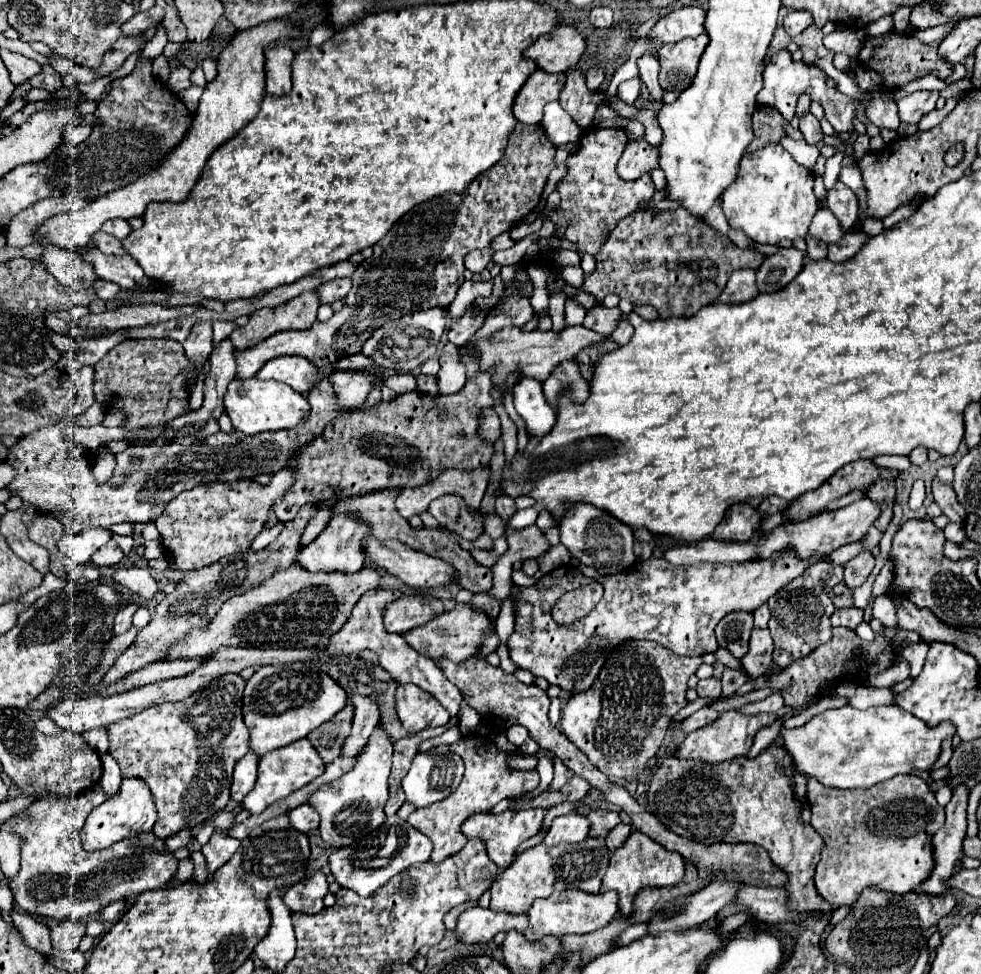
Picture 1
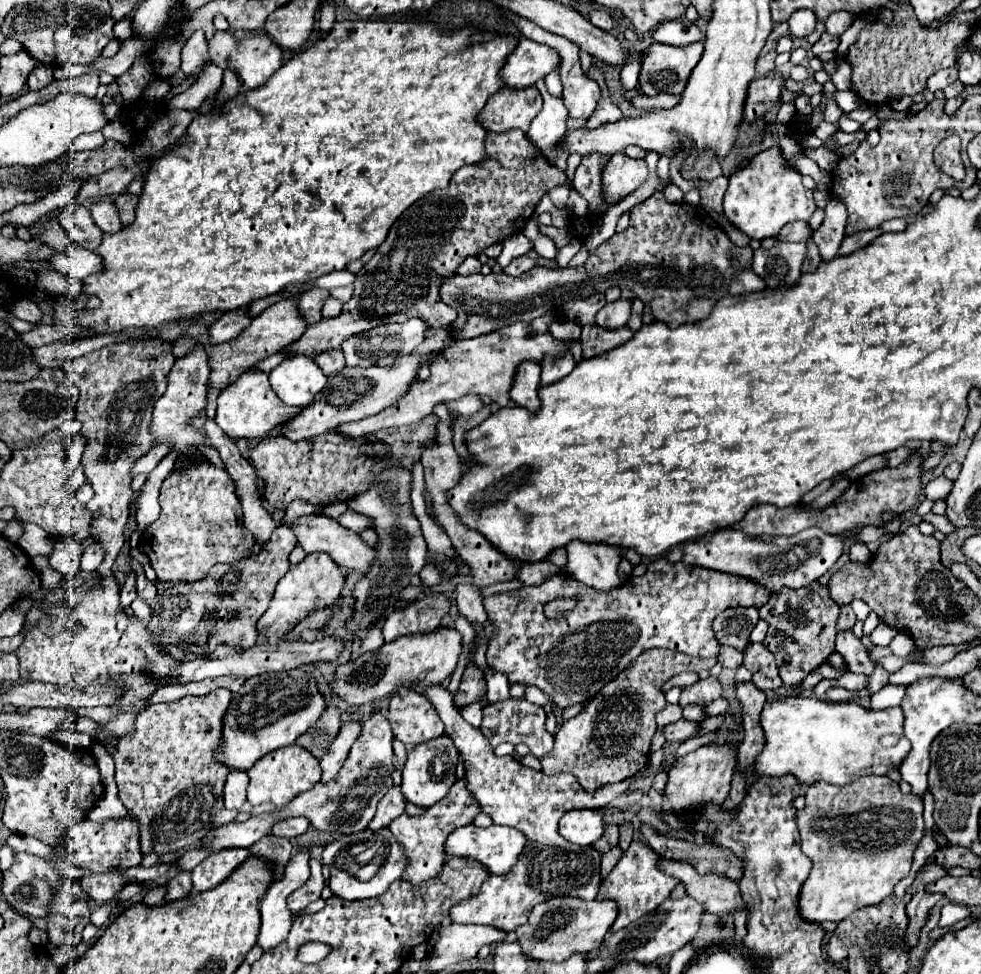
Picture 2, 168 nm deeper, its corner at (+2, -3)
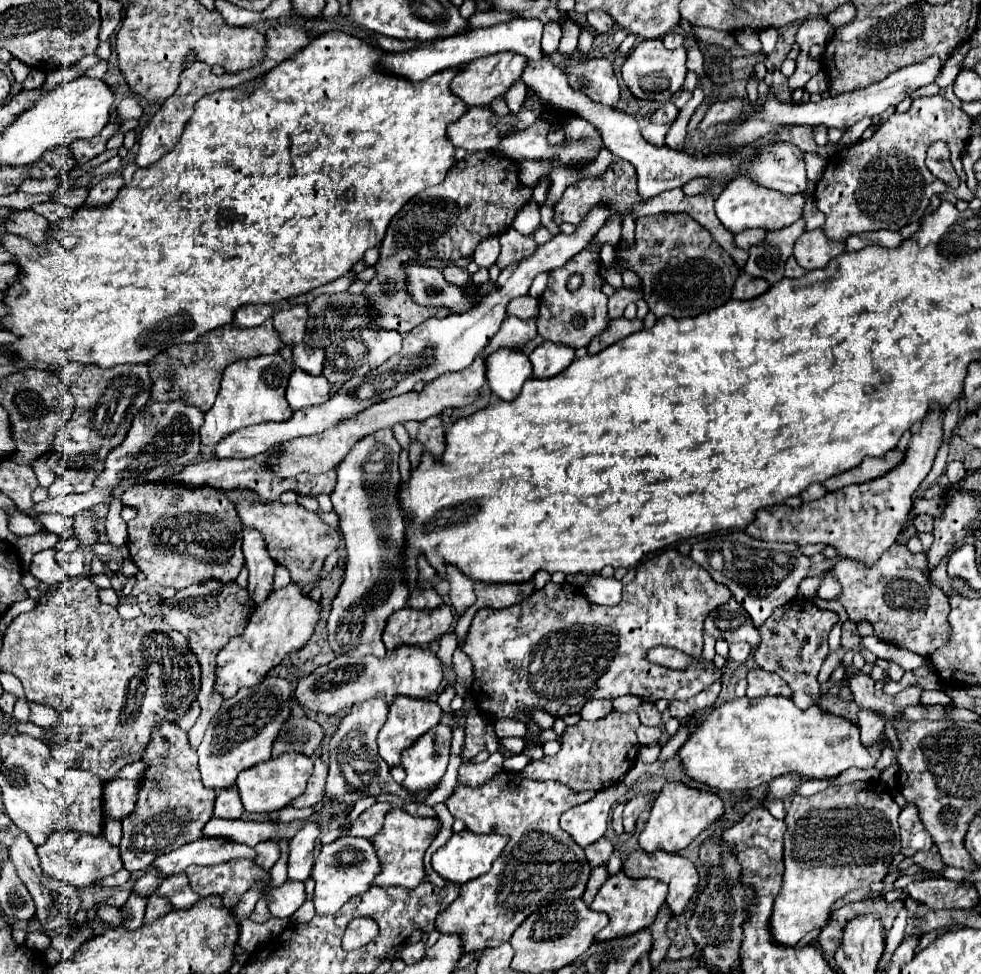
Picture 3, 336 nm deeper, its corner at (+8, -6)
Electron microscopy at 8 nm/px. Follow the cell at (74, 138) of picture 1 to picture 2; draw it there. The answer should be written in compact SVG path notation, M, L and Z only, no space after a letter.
M89 133L89 135L81 135L79 139L75 139L73 149L97 149L105 143L103 133Z

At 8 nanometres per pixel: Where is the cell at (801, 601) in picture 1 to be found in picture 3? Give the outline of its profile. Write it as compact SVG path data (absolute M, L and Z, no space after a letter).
M795 598L793 602L779 606L757 628L761 642L753 654L755 662L761 668L779 674L787 682L789 688L793 690L793 702L797 702L797 706L801 708L817 704L817 698L819 698L817 674L829 654L827 636L837 622L839 622L839 614L831 610L821 610L807 598Z

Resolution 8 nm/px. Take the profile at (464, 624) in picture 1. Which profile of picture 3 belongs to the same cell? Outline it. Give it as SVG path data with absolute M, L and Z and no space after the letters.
M401 644L395 650L389 650L385 658L377 656L351 658L347 654L337 656L333 662L319 666L315 672L301 678L295 688L295 698L303 708L333 716L341 712L345 714L351 710L353 704L371 698L385 700L387 704L397 694L411 698L431 698L437 692L441 680L443 680L443 662L431 648Z

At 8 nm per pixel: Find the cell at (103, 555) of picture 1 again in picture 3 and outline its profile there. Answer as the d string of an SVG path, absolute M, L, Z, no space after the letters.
M59 552L57 560L59 560L59 564L63 566L63 570L65 570L65 574L69 578L75 578L75 576L83 574L83 568L85 568L85 556L83 556L83 552L71 552L71 554Z

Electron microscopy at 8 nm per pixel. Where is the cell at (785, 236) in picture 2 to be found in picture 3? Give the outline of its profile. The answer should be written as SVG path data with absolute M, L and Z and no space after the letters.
M763 228L745 230L745 232L741 232L741 234L737 234L737 236L735 236L735 244L737 244L739 248L743 248L743 250L749 250L751 246L755 246L755 244L763 242L767 234L769 234L769 230L763 230Z

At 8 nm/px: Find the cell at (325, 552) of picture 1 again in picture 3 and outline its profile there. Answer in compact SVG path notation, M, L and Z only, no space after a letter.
M291 582L281 590L273 590L263 604L255 608L245 632L231 638L217 656L217 690L223 694L223 698L231 698L241 686L253 686L255 682L261 682L261 678L265 678L265 674L287 654L303 648L313 634L319 614L321 602L313 600L299 584Z

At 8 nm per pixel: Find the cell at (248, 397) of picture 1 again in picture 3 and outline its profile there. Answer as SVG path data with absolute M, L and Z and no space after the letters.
M279 354L237 360L229 368L225 368L217 400L213 408L205 412L205 422L201 426L201 442L205 446L215 446L225 436L233 434L239 428L259 422L269 422L269 420L275 422L289 420L293 410L285 402L285 382L289 380L291 372L293 366L285 362Z

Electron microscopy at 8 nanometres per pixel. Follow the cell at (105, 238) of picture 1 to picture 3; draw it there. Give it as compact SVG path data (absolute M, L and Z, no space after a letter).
M45 202L45 204L35 204L31 210L35 210L37 214L43 214L51 226L55 226L57 222L69 218L69 208L59 204L59 202Z

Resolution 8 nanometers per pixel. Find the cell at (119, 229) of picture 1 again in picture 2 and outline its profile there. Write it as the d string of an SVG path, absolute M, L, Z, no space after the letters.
M97 199L93 205L91 205L91 215L97 223L97 227L103 231L103 233L119 233L121 231L121 221L119 221L119 213L117 213L117 207L111 199Z

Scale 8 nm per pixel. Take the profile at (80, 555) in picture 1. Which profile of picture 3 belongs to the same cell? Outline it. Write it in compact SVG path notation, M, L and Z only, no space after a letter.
M49 548L49 550L35 554L29 572L47 586L57 586L67 580L61 564L57 562L57 548Z

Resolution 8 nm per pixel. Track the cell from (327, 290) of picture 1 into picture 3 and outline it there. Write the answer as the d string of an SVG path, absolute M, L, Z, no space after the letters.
M295 304L287 310L277 310L273 314L273 326L279 330L283 342L299 344L305 336L305 324L309 318L307 304Z

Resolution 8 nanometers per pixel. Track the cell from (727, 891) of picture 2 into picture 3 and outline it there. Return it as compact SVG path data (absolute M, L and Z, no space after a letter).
M637 850L633 852L625 862L623 862L623 870L625 874L629 874L631 878L655 878L655 880L661 880L669 886L669 894L667 894L667 904L671 906L671 910L675 914L681 914L681 908L687 908L687 902L699 894L703 888L705 888L705 880L699 876L697 868L693 866L693 862L689 862L687 858L683 856L677 856L677 854L669 854L669 852L643 852L643 850Z

